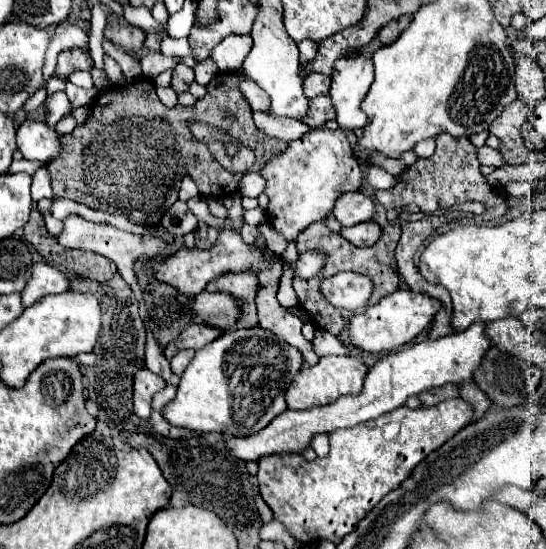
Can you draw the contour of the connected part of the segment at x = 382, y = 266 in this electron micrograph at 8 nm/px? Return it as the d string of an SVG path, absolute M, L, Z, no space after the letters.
M401 215L397 221L387 221L385 225L385 235L381 235L381 239L373 245L373 247L365 247L359 249L355 245L351 245L347 239L343 239L337 233L331 233L325 227L325 221L313 223L311 227L307 227L299 237L297 237L297 251L299 253L307 253L307 251L321 251L325 255L325 265L319 273L323 273L323 277L331 277L339 271L353 271L353 273L361 273L367 275L373 281L373 293L367 301L367 305L375 305L379 303L385 295L393 293L399 289L399 273L397 273L397 263L395 263L395 245L401 237L401 225L407 223L407 215Z

